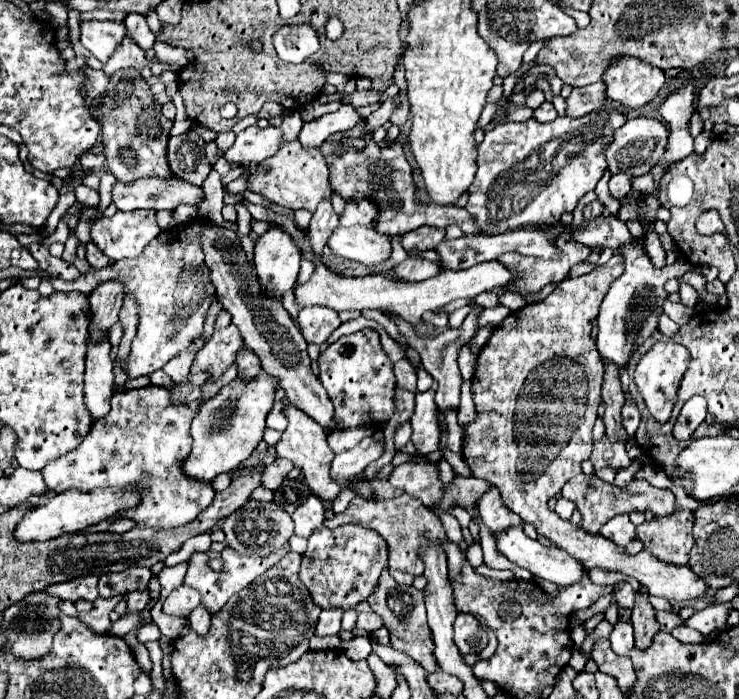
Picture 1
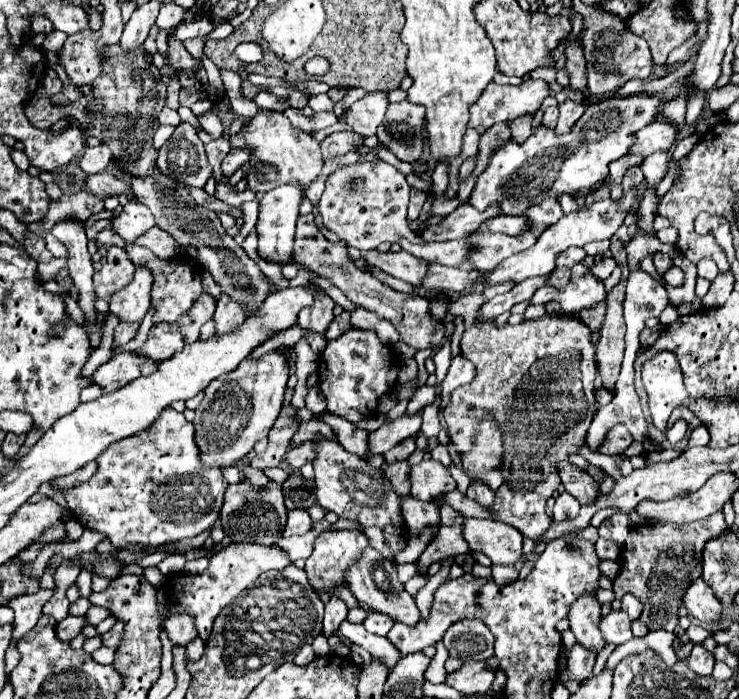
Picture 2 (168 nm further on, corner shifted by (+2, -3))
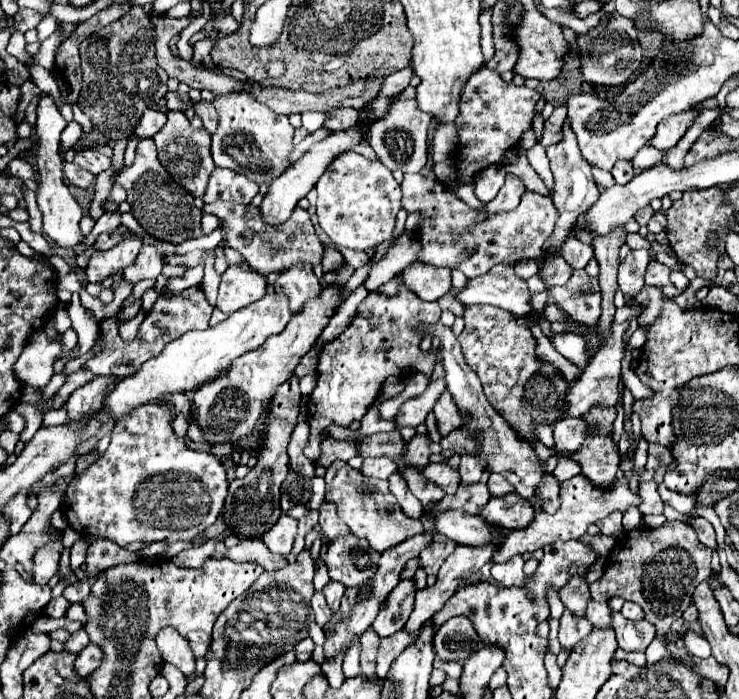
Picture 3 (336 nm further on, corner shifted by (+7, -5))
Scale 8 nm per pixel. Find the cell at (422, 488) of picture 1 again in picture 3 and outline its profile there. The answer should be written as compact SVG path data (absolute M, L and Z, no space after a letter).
M428 463L422 469L422 475L424 475L424 479L432 481L446 493L456 493L456 489L460 485L460 475L448 463Z

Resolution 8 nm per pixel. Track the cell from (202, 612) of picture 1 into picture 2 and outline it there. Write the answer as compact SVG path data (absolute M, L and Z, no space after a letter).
M197 637L195 641L191 641L191 643L185 647L185 663L197 661L197 659L203 655L203 651L205 651L205 645L203 645L203 641Z

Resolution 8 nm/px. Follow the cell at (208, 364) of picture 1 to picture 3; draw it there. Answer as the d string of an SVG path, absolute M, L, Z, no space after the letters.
M230 265L220 281L216 309L230 315L236 309L254 303L266 295L266 277L250 269L248 265Z

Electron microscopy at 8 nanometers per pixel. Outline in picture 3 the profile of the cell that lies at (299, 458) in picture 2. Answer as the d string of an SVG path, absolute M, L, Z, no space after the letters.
M324 439L322 441L324 451L316 459L316 465L328 467L332 461L348 461L350 457L356 455L356 449L352 449L350 441L336 441L336 439Z

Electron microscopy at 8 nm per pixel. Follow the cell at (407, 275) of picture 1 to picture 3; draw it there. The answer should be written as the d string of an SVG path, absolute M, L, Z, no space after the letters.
M496 265L492 273L480 275L470 279L468 285L456 295L456 299L464 305L480 303L480 305L494 305L522 317L530 313L530 291L526 281L514 275L514 269L508 265Z

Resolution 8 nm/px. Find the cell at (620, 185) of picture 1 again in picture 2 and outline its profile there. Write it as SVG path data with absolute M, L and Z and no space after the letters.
M631 167L627 169L625 177L623 177L623 191L629 191L633 189L633 185L641 185L643 183L643 175L641 175L641 169L639 167Z

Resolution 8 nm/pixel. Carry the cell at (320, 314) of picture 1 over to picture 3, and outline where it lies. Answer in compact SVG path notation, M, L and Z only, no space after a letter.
M298 265L280 273L276 281L276 293L284 293L290 299L290 311L296 315L302 311L306 301L322 293L322 285L308 265Z

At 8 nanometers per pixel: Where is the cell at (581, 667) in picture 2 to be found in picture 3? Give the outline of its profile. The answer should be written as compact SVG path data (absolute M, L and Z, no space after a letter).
M564 611L562 619L560 619L560 633L558 633L562 649L572 651L590 633L592 633L592 625L586 617L572 617L572 613Z

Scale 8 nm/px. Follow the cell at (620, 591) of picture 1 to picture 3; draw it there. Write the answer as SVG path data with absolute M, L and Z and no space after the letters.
M624 601L620 613L622 613L626 619L630 619L630 621L640 621L640 619L644 617L642 609L640 609L636 603L630 603L630 601Z

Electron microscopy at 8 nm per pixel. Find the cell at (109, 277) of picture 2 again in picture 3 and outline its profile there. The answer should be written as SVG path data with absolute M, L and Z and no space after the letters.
M138 235L132 237L134 239L126 239L108 251L94 251L86 267L86 281L100 283L106 277L112 277L116 271L130 267L132 261L136 259L136 253L142 249L142 239Z

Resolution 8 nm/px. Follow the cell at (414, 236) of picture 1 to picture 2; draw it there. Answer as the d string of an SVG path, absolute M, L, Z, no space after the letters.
M461 205L451 215L447 215L439 225L429 227L429 241L449 241L449 239L463 239L469 233L477 231L479 225L487 219L499 217L501 207L493 205L485 211L477 211L473 205Z

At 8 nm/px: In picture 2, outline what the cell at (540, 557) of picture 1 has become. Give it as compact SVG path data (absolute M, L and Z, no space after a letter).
M465 519L463 535L471 553L483 553L493 563L517 563L523 553L523 535L501 521L491 519Z

